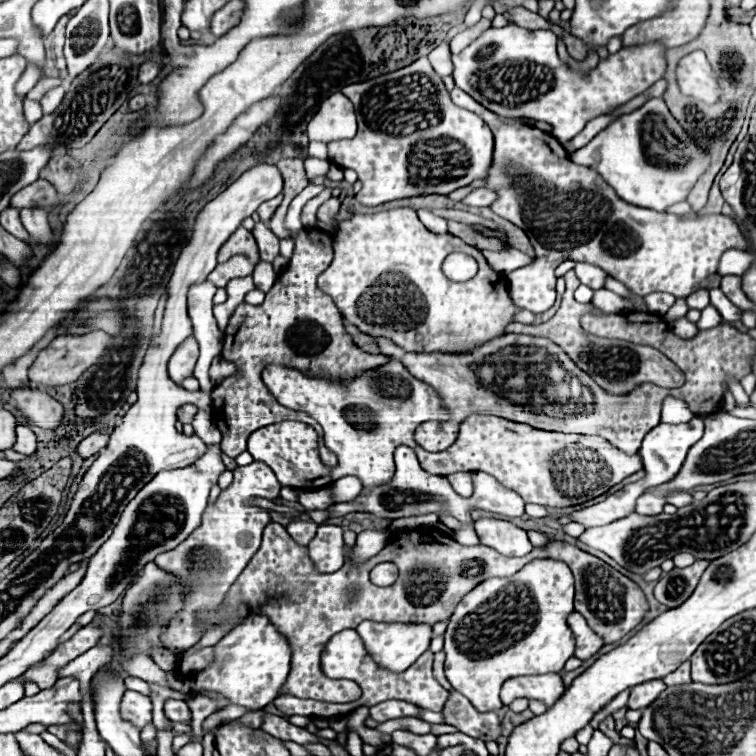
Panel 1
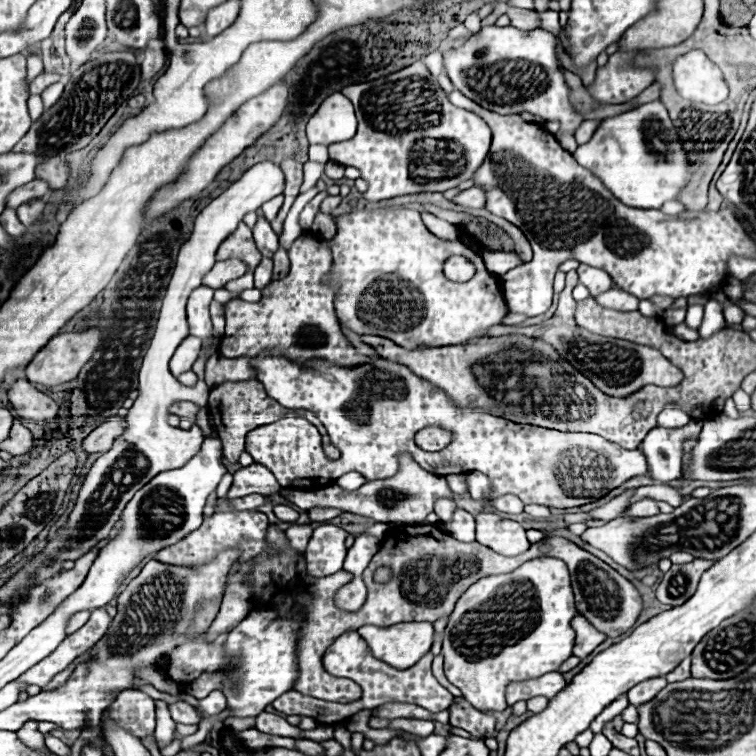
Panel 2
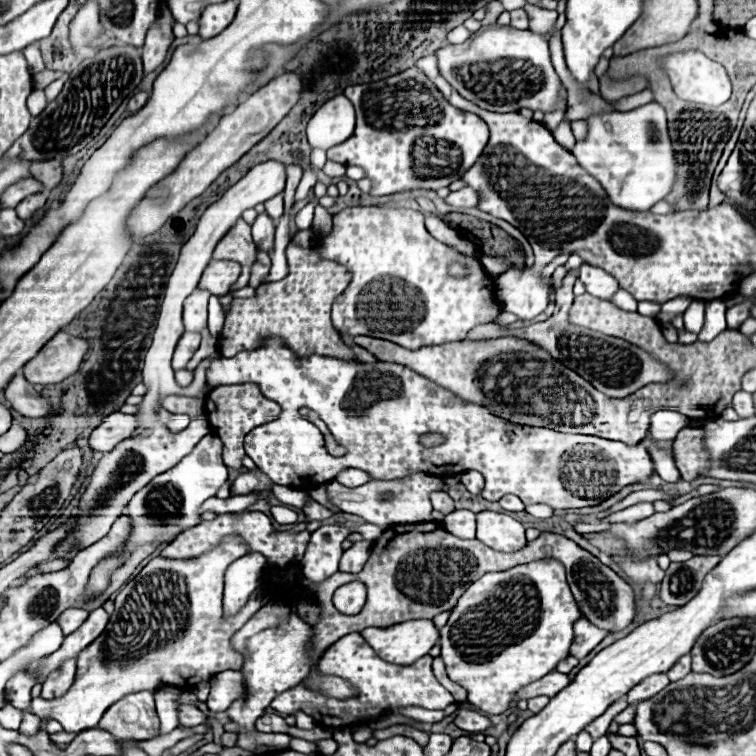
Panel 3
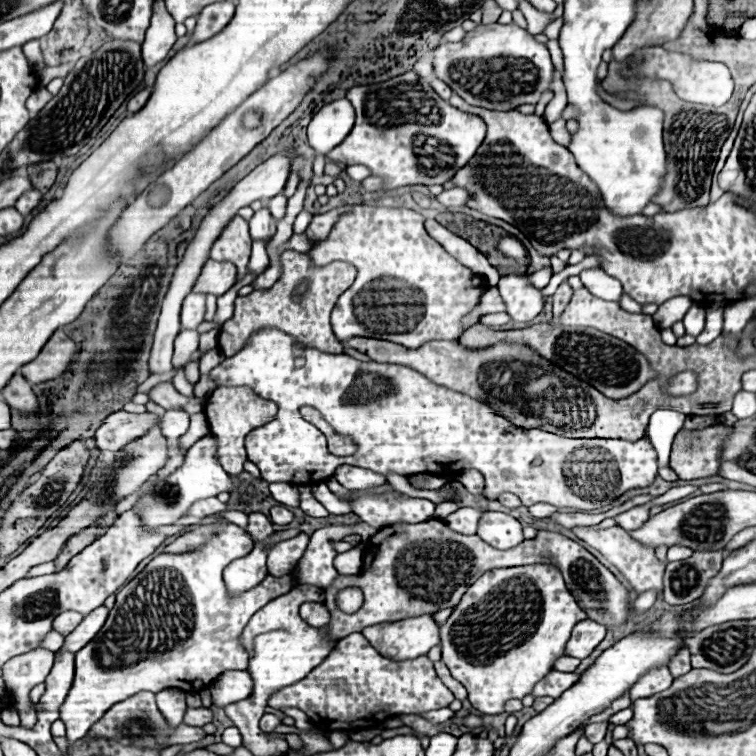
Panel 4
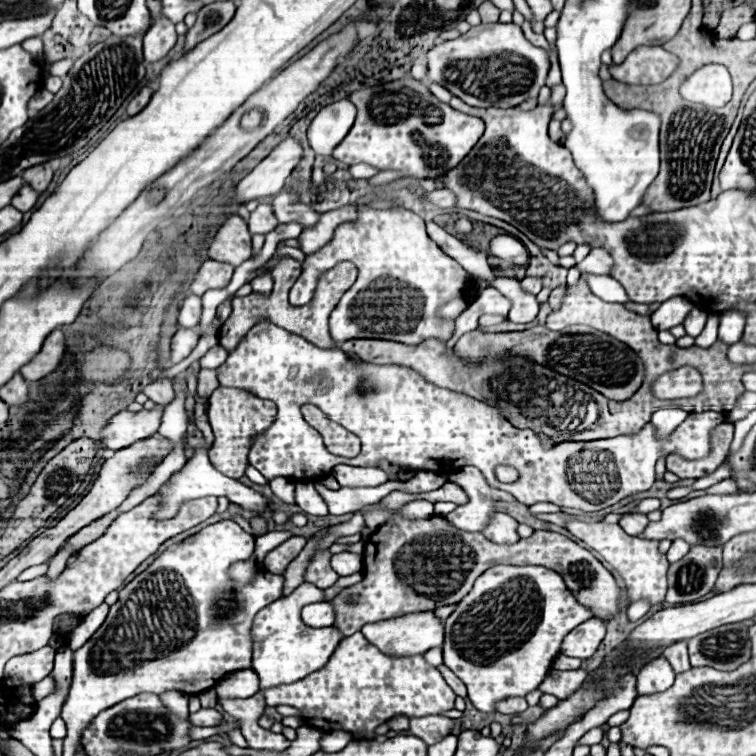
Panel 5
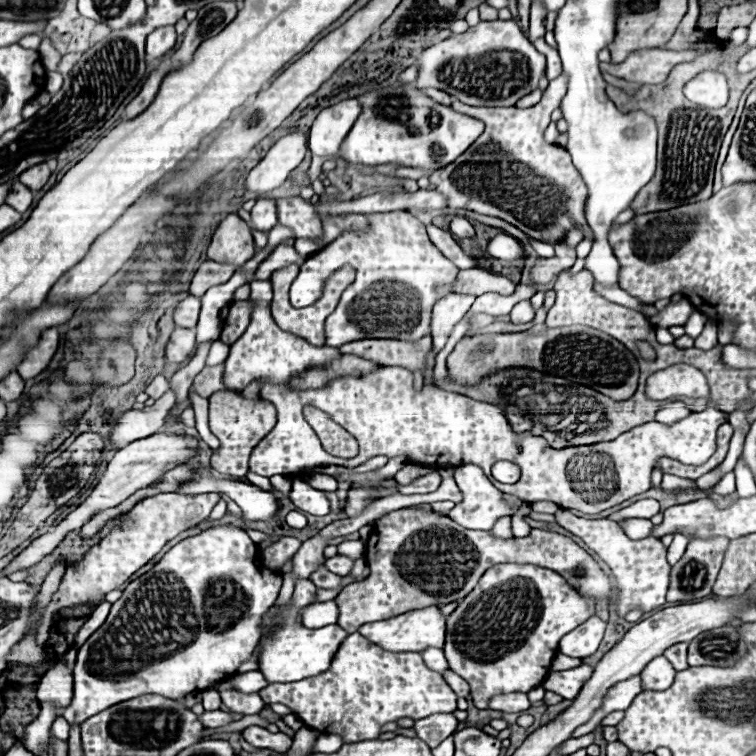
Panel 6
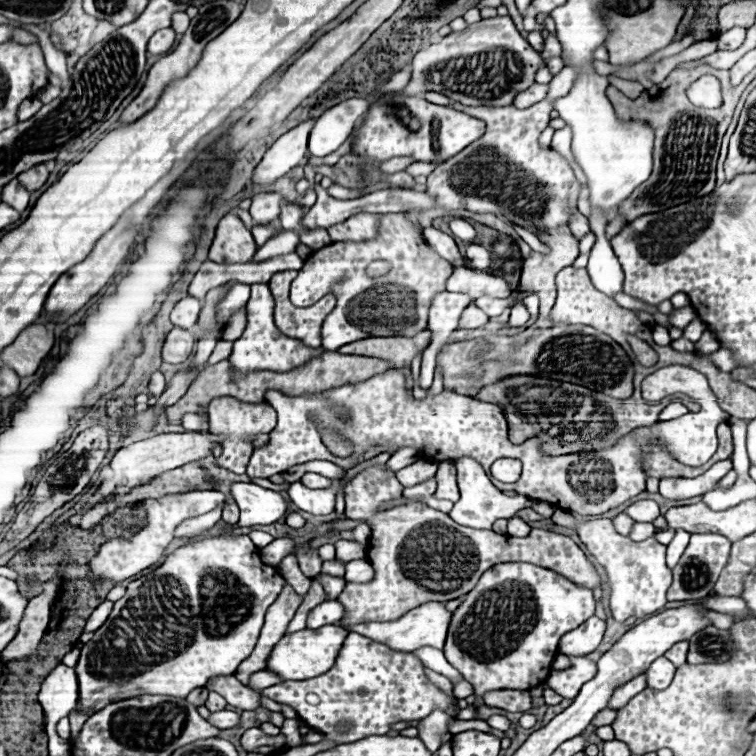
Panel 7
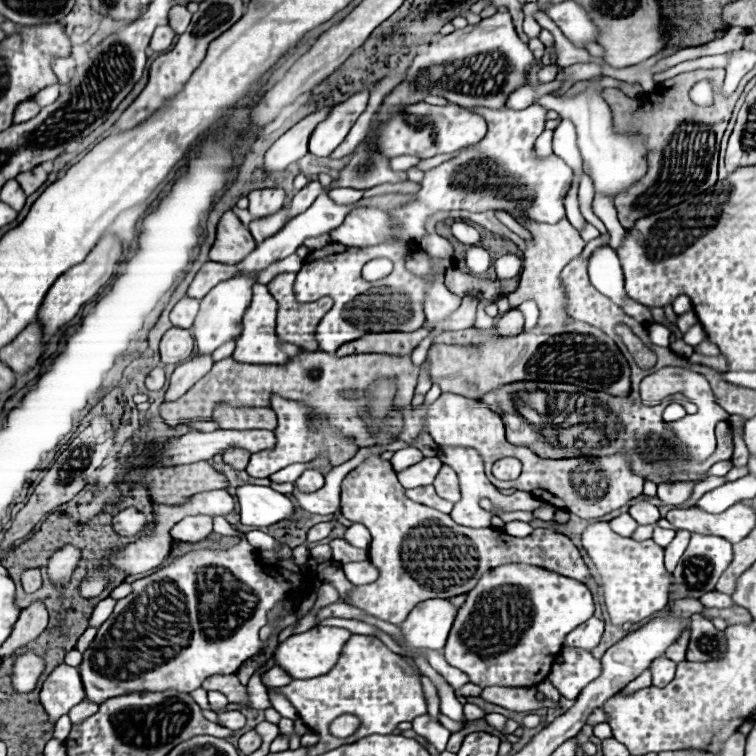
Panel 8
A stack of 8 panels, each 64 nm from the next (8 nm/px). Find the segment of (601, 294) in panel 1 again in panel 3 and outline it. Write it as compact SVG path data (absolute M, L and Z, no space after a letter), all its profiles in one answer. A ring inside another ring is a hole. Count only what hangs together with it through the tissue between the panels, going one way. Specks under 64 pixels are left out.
M618 290L616 294L612 294L612 298L608 298L608 302L612 302L614 306L618 306L620 310L626 310L626 312L636 312L636 306L638 306L638 300L634 300L624 290Z

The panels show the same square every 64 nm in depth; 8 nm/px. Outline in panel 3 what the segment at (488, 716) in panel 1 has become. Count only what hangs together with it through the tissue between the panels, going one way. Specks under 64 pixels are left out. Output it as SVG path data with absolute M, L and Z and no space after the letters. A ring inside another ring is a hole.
M458 708L456 710L456 718L454 718L454 724L460 728L460 730L466 730L466 732L474 732L474 734L482 734L486 732L488 728L492 728L492 722L488 716L476 712L476 710L470 710L470 708Z

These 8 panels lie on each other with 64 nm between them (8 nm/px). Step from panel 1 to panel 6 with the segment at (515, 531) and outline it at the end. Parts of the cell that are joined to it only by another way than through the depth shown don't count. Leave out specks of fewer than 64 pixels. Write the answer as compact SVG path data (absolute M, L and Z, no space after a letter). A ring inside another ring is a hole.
M502 516L502 518L498 518L496 524L494 524L494 528L490 530L490 534L496 536L496 538L500 538L500 540L510 540L510 538L514 538L510 516Z

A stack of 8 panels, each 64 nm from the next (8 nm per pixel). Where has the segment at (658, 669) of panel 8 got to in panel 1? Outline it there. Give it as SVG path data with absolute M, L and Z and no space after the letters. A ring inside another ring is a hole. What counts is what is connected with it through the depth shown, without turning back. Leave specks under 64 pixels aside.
M650 680L646 684L638 684L632 688L630 692L630 698L628 698L628 708L630 710L638 710L638 708L646 708L650 706L658 696L660 692L666 690L666 684L662 680Z

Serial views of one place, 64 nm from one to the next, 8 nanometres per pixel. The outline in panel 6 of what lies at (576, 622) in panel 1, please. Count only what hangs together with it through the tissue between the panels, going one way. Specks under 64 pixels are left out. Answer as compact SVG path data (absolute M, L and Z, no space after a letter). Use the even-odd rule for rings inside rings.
M592 616L590 620L586 620L584 624L574 628L560 640L558 652L572 658L592 656L602 642L604 628L606 628L606 622L602 622L598 616Z

